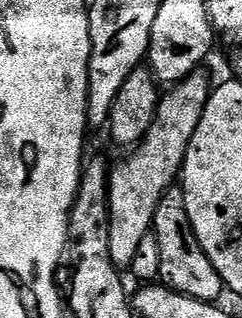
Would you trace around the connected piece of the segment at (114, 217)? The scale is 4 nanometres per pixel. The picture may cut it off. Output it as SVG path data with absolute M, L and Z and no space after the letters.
M195 71L167 89L170 90L161 94L156 119L148 135L119 165L115 164L110 170L108 247L112 251L112 263L119 267L130 266L144 235L154 228L154 216L160 199L179 180L192 135L196 135L196 127L212 92L212 81L202 71Z

